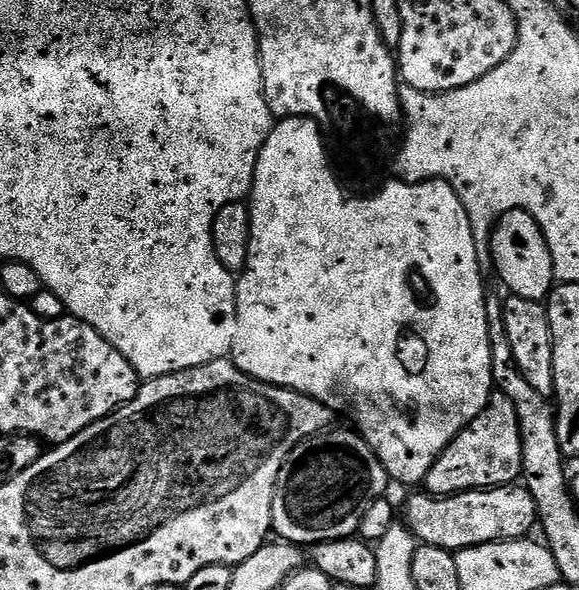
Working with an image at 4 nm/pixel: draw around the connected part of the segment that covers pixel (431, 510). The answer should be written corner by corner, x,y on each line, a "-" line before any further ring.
524,484
501,485
497,489
473,489
469,493
456,493
453,497
431,497
424,491
418,493
405,505
404,524
423,545
443,547
450,551
486,545
492,541
519,541
530,536
538,524
537,504
526,491

